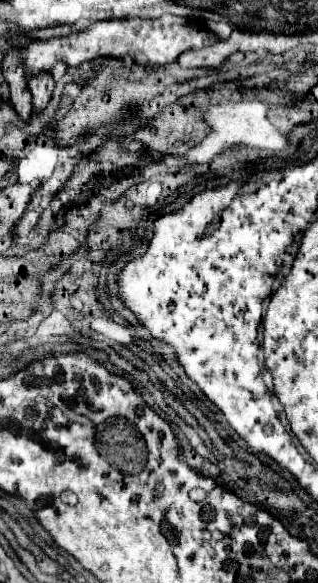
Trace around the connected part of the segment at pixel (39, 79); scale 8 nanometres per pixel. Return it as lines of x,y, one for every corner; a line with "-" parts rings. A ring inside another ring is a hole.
33,74
33,78
29,78
29,90
33,94
33,106
37,112
41,112
53,94
55,82
51,74

